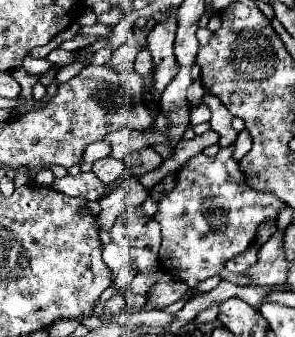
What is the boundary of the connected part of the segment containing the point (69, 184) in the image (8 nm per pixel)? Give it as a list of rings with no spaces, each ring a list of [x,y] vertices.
[[[78,173],[54,179],[54,189],[70,197],[84,197],[86,201],[100,199],[106,193],[106,185],[94,173]]]

